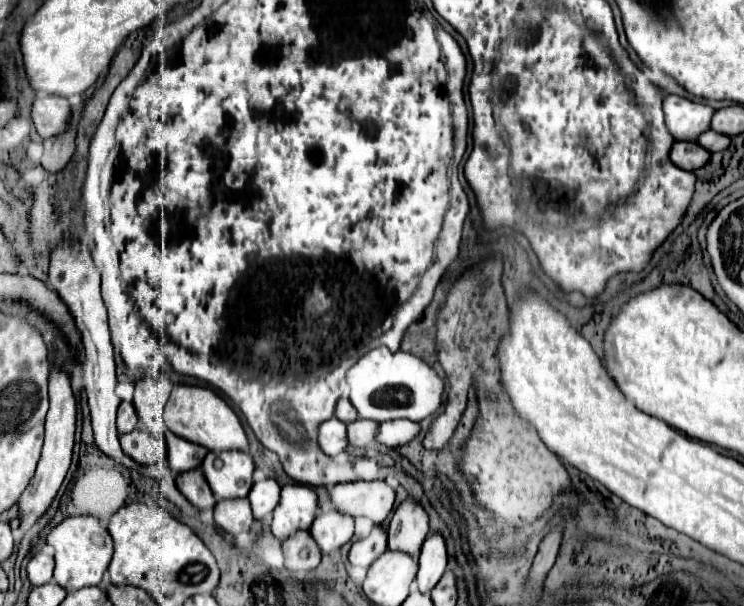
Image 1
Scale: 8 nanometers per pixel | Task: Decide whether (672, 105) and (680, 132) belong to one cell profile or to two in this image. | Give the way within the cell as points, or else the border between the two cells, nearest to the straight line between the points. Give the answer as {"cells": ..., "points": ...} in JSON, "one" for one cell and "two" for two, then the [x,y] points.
{"cells":"one","points":[[673,119]]}

